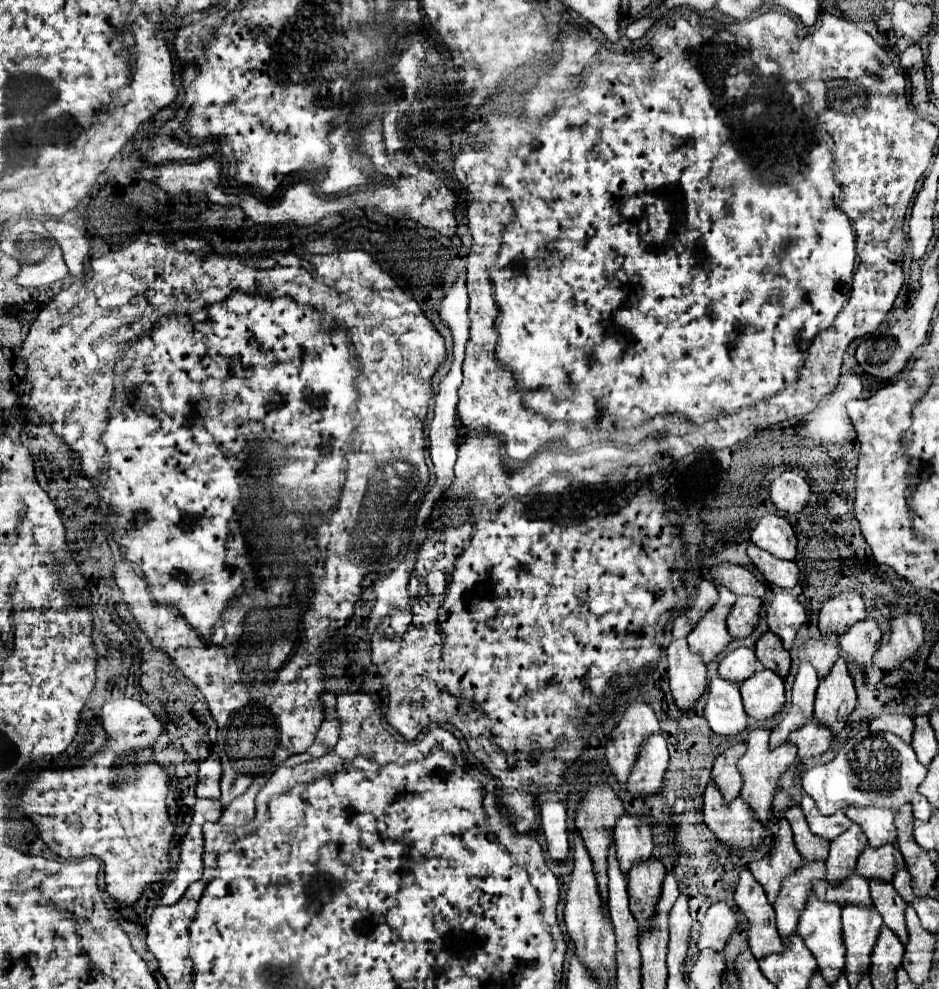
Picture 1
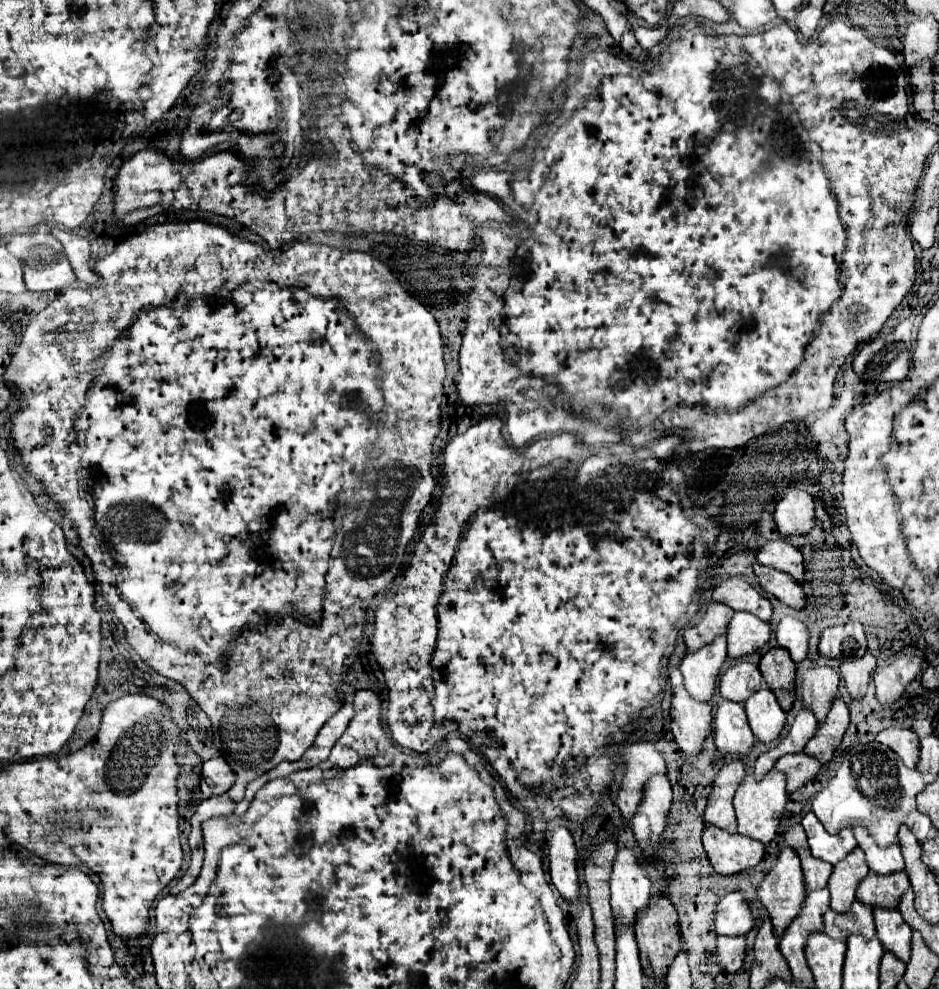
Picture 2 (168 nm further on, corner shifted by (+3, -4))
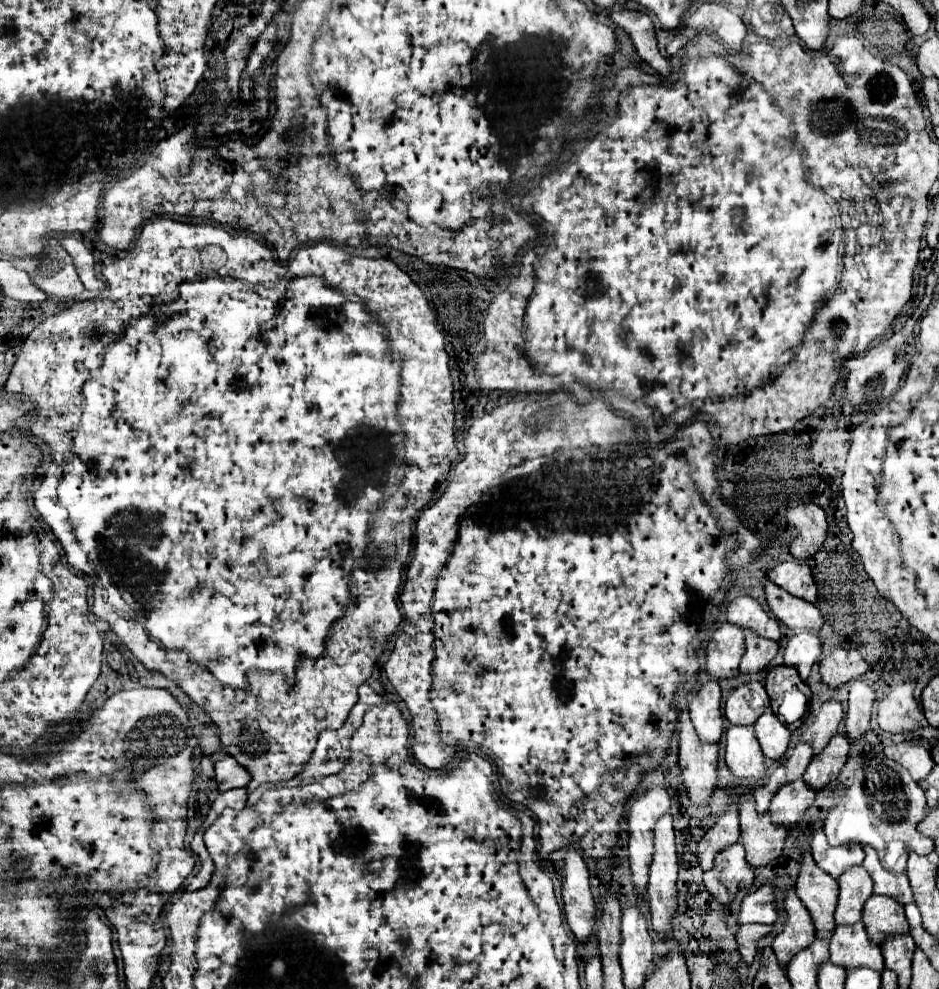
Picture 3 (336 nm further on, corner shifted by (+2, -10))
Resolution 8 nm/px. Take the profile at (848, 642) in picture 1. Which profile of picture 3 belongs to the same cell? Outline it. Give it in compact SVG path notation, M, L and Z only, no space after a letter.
M861 679L849 683L849 709L845 715L845 725L851 743L867 733L873 703L875 703L875 691L867 683L863 683Z

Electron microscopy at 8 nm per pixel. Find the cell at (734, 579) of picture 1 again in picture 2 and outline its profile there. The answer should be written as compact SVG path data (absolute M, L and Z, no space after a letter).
M728 577L720 585L714 587L712 593L714 601L726 603L734 611L750 611L762 621L770 621L772 617L772 605L766 597L762 597L750 583L746 583L742 577Z

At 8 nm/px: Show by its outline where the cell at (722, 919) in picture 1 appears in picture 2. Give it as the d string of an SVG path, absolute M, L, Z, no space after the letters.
M728 893L716 905L716 933L726 937L746 935L754 927L750 903L744 893Z

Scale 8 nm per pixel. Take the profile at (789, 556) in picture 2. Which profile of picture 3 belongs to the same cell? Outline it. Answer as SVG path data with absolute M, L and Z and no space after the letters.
M791 561L791 563L779 563L771 573L769 581L785 589L787 593L805 599L809 603L817 601L817 587L811 575L811 569L805 561Z

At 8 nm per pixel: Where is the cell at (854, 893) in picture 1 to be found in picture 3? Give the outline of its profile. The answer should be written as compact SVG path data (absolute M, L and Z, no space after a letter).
M863 921L835 927L831 937L831 961L833 965L841 965L845 971L869 967L881 973L885 969L881 949L869 941Z

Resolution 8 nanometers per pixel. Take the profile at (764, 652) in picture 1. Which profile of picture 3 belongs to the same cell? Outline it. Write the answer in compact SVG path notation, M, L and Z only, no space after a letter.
M781 665L781 667L775 667L769 671L767 675L767 681L765 681L765 687L767 687L767 693L771 697L771 707L773 707L773 713L777 713L777 707L781 705L781 697L785 691L797 687L799 691L803 691L807 697L811 697L811 691L809 687L801 681L801 677L797 675L795 669L787 667L787 665Z

